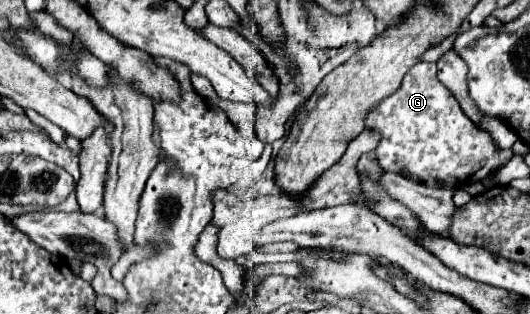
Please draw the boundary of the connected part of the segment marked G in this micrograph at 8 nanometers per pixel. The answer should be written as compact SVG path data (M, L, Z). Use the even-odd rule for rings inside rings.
M416 63L404 77L400 89L390 97L378 101L374 109L366 115L366 129L378 131L380 141L376 145L376 155L384 171L392 171L408 177L410 181L418 181L420 185L434 189L460 189L482 181L492 175L498 167L512 159L510 149L498 149L490 137L490 133L482 131L458 105L452 93L438 81L436 63Z

